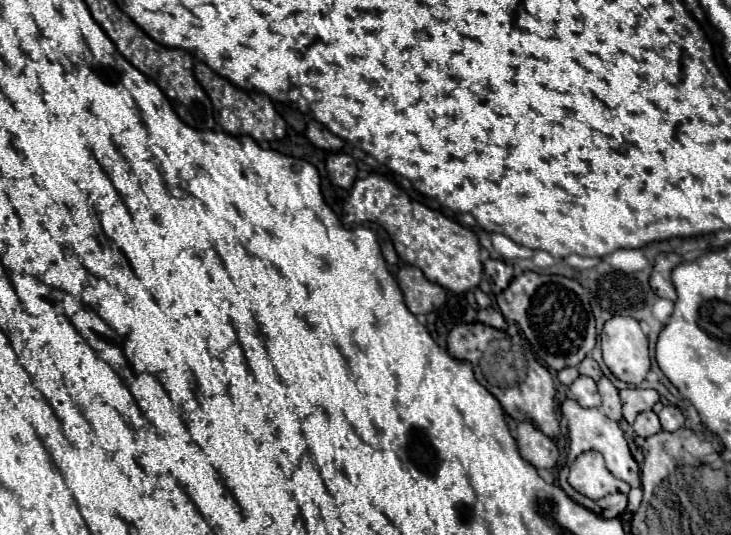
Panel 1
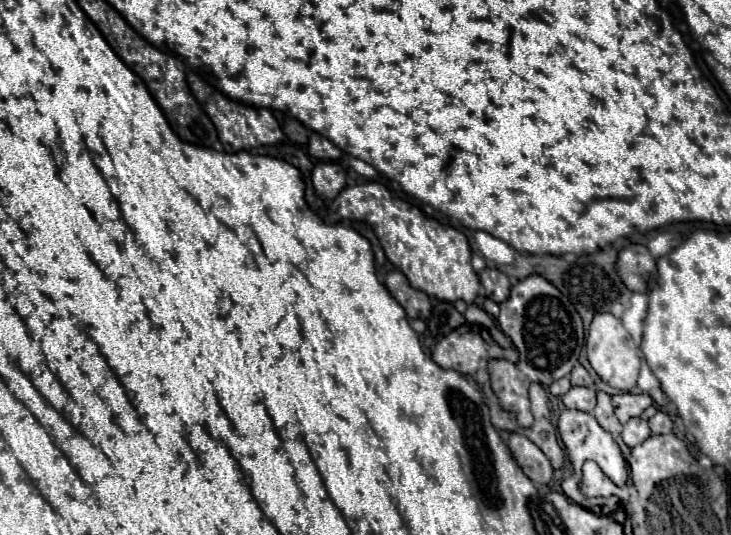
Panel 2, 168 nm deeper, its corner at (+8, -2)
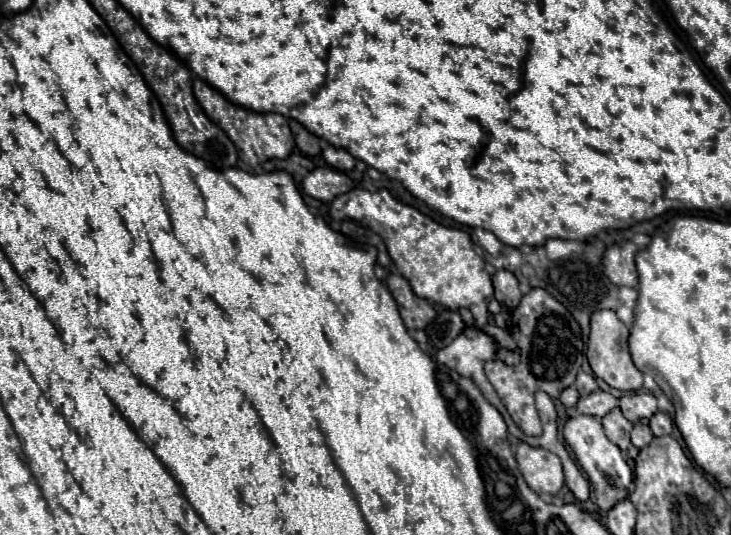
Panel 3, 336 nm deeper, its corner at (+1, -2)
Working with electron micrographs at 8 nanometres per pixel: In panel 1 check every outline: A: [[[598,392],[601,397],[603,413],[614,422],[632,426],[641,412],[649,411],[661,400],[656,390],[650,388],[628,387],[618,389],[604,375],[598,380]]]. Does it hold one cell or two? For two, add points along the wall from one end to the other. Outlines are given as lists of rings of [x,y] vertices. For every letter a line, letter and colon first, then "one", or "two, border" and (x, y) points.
A: two, border (620, 391), (621, 414), (624, 421)

